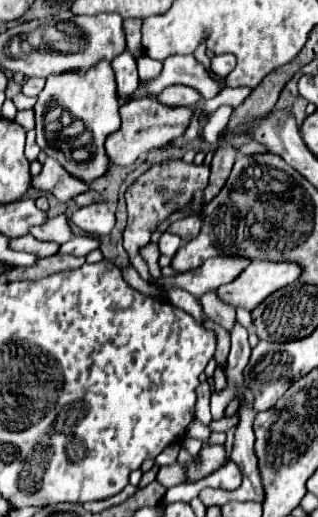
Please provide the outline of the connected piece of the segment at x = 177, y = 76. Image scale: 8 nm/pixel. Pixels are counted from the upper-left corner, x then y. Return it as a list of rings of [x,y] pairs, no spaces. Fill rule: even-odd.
[[[173,55],[163,61],[163,71],[161,71],[161,75],[157,75],[157,79],[139,81],[137,91],[129,97],[123,97],[123,101],[135,99],[135,97],[147,97],[147,95],[153,97],[169,85],[193,87],[201,93],[203,99],[215,97],[225,87],[225,83],[213,79],[205,71],[205,67],[199,61],[195,61],[193,55]]]

